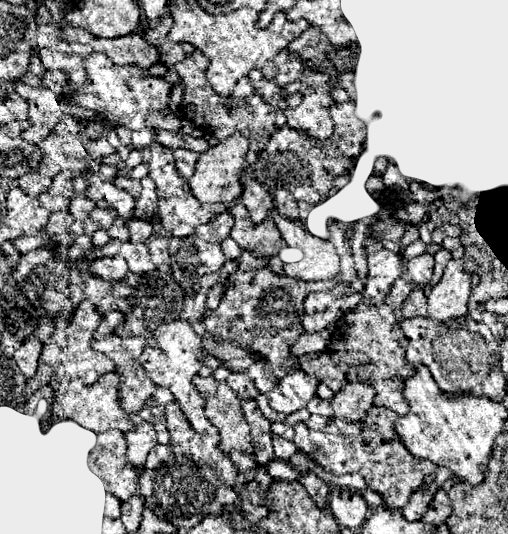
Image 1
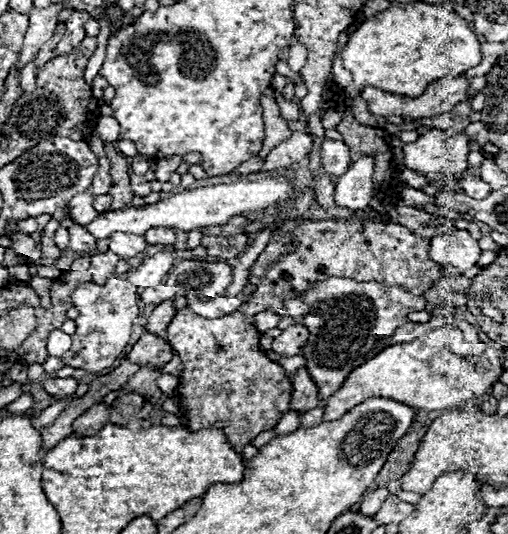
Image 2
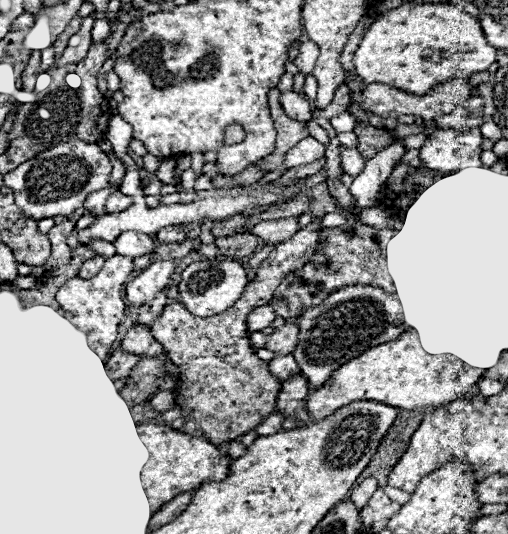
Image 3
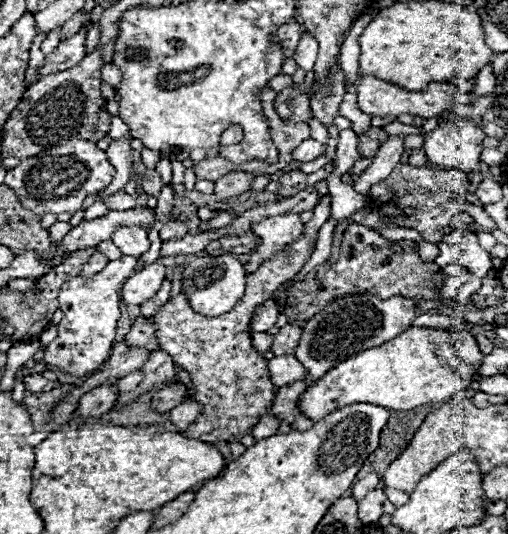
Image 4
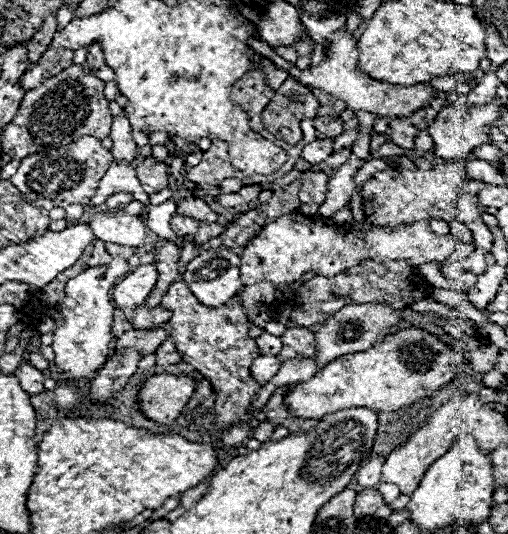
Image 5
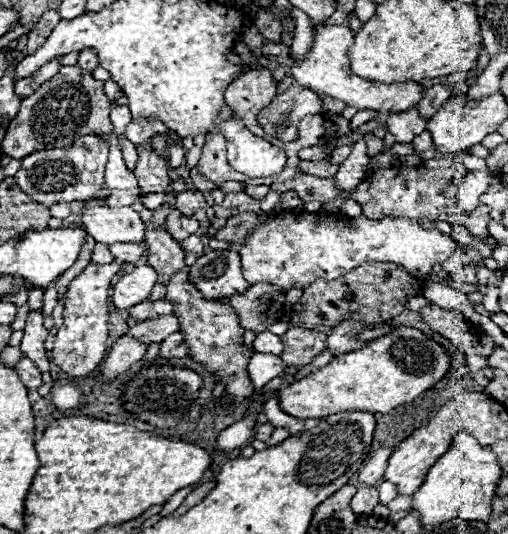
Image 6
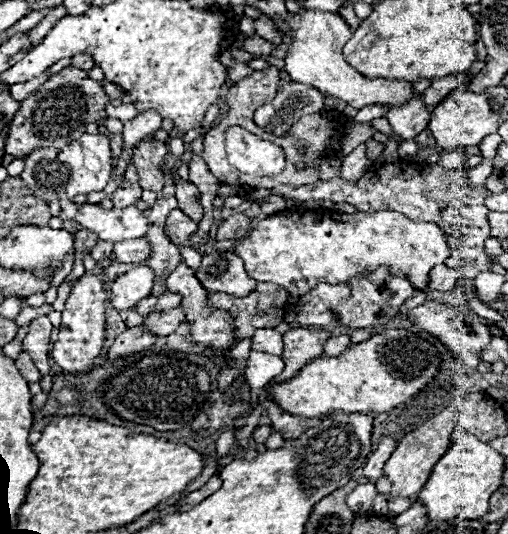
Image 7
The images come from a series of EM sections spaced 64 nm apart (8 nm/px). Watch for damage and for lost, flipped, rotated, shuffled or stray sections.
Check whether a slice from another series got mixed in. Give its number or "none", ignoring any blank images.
1

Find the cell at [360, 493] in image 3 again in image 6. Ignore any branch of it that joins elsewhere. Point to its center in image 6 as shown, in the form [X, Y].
[372, 474]

